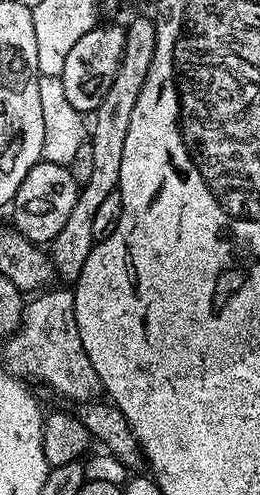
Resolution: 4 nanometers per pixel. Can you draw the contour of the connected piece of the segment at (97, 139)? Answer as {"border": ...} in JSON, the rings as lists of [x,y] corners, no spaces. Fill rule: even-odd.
{"border":[[[134,17],[130,22],[125,22],[124,28],[126,34],[124,35],[124,55],[120,59],[120,67],[116,71],[116,79],[112,79],[112,87],[108,87],[108,95],[104,95],[104,99],[100,99],[100,107],[95,109],[92,114],[92,120],[94,120],[94,125],[92,121],[92,128],[88,133],[88,144],[92,147],[92,156],[93,156],[93,170],[92,175],[88,178],[87,181],[81,182],[80,188],[78,190],[78,198],[76,199],[76,207],[72,207],[71,213],[68,214],[68,219],[64,223],[64,227],[60,227],[60,235],[56,235],[53,241],[49,242],[48,252],[54,262],[54,267],[59,278],[63,277],[63,282],[73,283],[78,280],[80,271],[84,271],[84,263],[88,260],[88,255],[94,250],[96,244],[96,238],[94,232],[92,231],[92,223],[96,220],[96,210],[100,208],[100,203],[104,203],[104,199],[108,199],[108,195],[112,192],[115,192],[118,188],[118,180],[120,179],[120,159],[124,159],[124,139],[128,139],[128,126],[132,123],[132,111],[136,111],[136,99],[140,99],[140,91],[144,87],[144,79],[148,75],[148,67],[152,63],[152,55],[156,51],[156,39],[158,38],[158,27],[153,20],[150,21],[146,17]]]}

